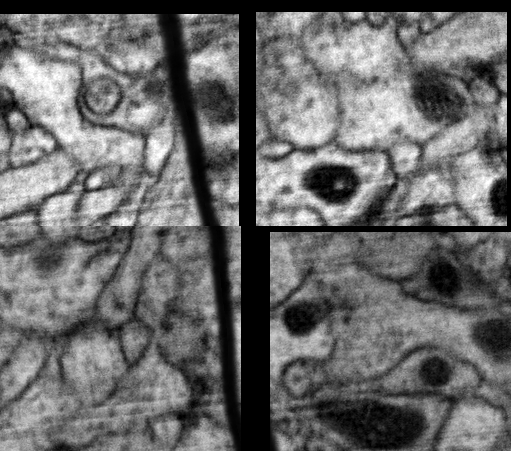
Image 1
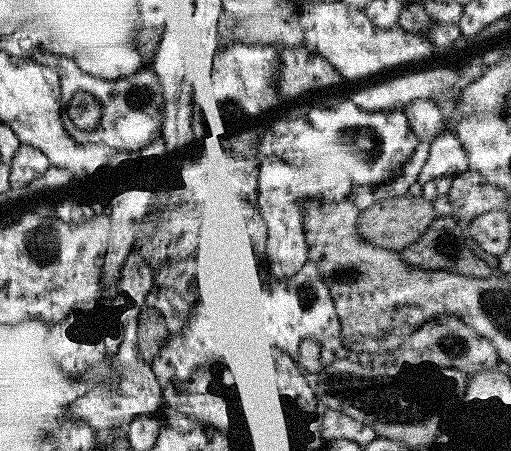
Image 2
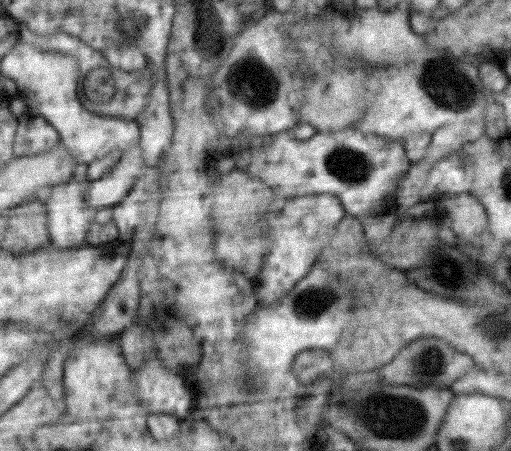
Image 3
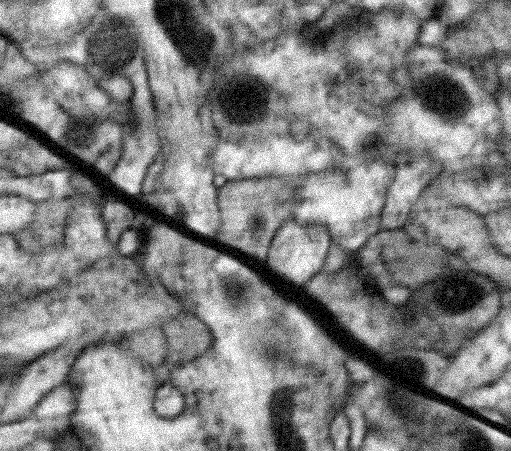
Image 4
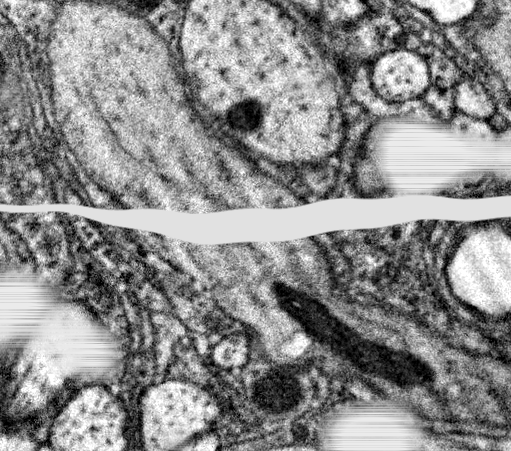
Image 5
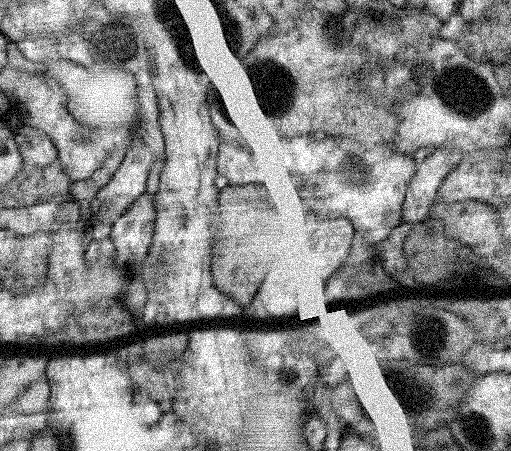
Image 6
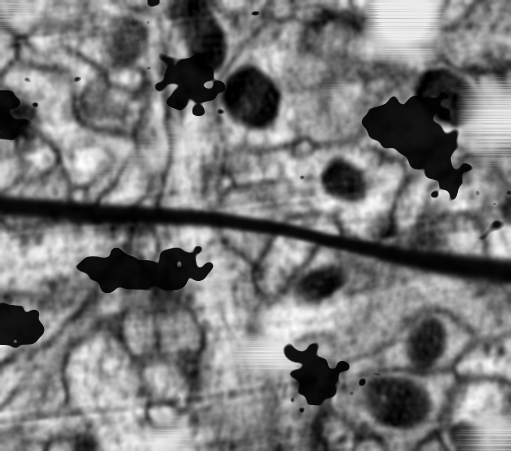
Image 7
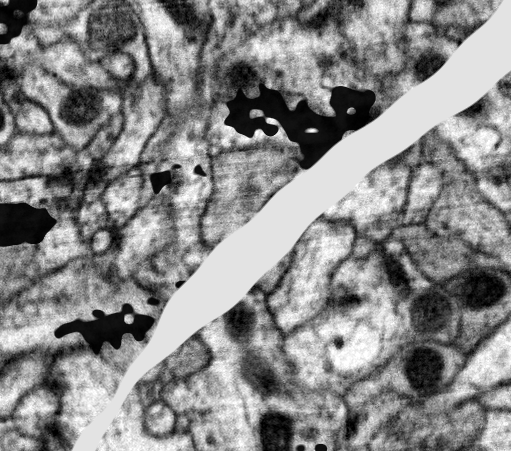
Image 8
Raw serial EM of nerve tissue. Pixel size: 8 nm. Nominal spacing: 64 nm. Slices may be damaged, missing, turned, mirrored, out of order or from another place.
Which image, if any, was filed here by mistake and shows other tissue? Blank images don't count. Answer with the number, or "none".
5

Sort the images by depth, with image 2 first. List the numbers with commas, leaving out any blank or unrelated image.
2, 1, 3, 7, 6, 4, 8

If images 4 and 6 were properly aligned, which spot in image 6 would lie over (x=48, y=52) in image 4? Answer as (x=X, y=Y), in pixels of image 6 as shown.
(x=48, y=53)

